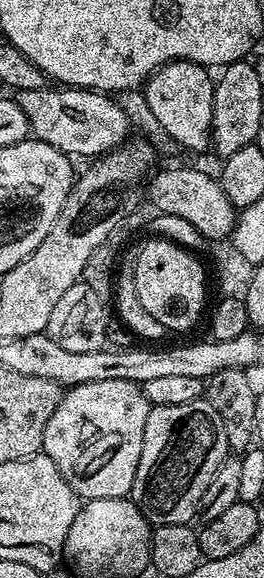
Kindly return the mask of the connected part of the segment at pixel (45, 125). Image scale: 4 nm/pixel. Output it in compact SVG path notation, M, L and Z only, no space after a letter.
M43 85L40 89L17 92L16 98L20 109L24 109L24 117L28 117L30 135L71 157L101 157L119 146L125 140L122 138L132 131L117 98L100 91L86 91L82 87L59 89L54 85Z

